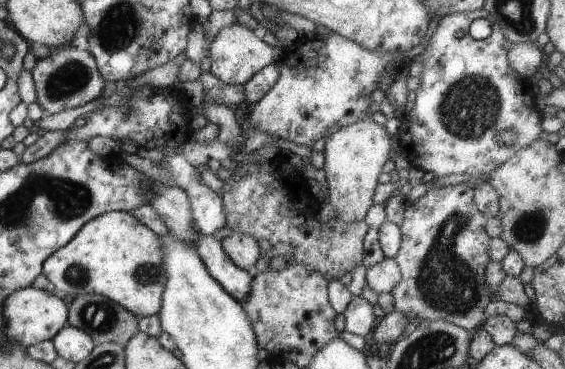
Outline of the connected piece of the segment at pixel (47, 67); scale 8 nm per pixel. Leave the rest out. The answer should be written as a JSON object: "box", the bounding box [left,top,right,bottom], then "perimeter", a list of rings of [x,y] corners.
{"box":[31,43,106,116],"perimeter":[[[71,43],[60,46],[57,53],[38,59],[31,76],[37,93],[36,102],[46,116],[97,100],[102,97],[106,85],[105,79],[97,68],[95,57],[90,51],[81,50]]]}

